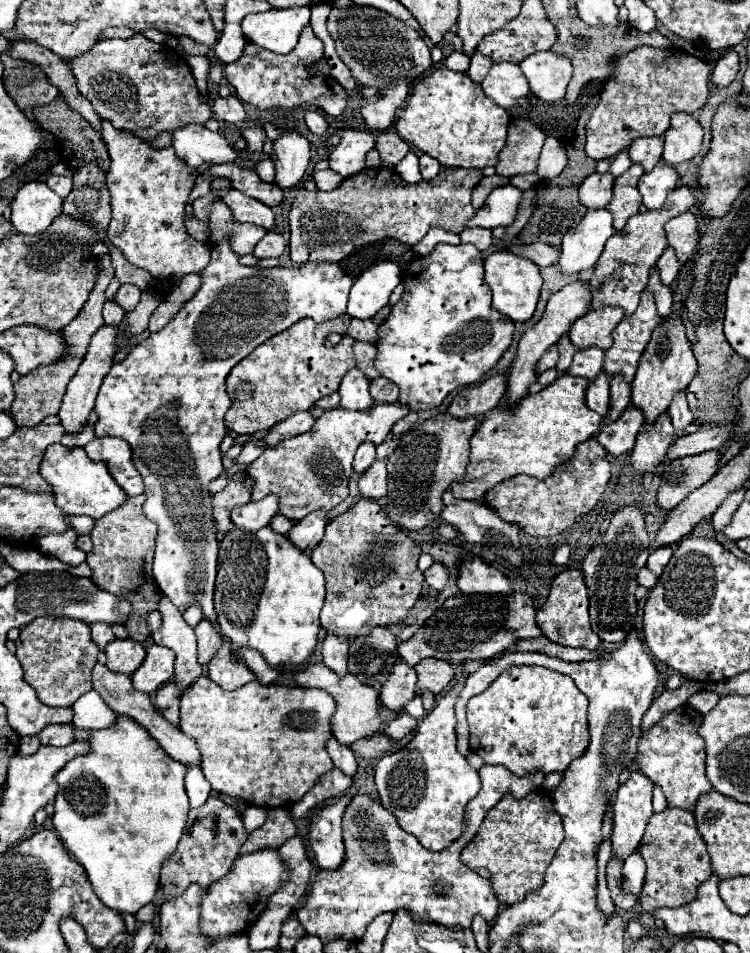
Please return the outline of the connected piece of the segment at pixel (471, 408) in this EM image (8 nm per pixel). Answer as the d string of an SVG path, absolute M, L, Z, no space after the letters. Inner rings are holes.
M492 376L488 380L484 380L478 386L470 386L470 388L462 388L452 404L448 406L448 414L452 418L464 420L464 418L478 418L478 416L486 416L488 412L496 410L504 398L506 392L506 376Z

